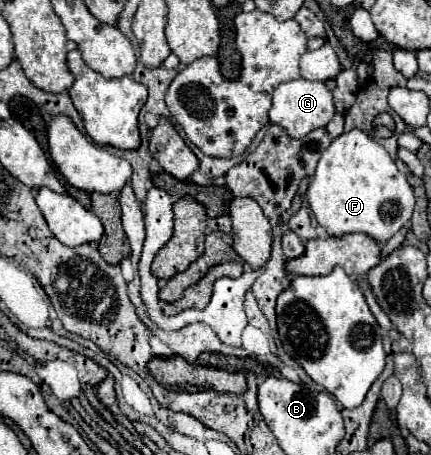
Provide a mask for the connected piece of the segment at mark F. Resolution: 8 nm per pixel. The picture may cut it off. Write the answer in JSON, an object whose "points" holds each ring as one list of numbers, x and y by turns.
{"points":[[351,129,347,133,341,133,323,151,323,155,317,163,315,175,311,177,311,183,307,189,307,201,313,209,319,225,327,231,329,237,343,237,349,233,365,233,371,239,377,239,379,245,385,245,401,227,409,225,413,205,415,205,413,189,407,183,407,177,395,167,395,161,389,157,389,153,383,149,383,145,375,143,361,129]]}

